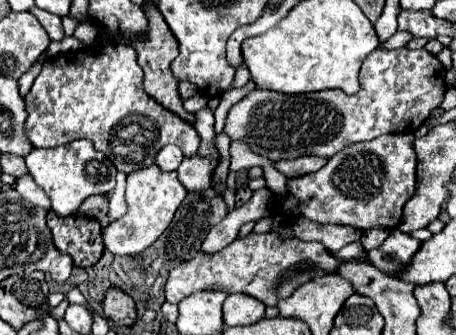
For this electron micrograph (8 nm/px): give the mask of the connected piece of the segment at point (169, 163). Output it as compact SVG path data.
M165 146L165 148L157 154L155 164L157 164L161 170L165 170L165 172L173 172L173 170L177 168L177 164L181 164L181 160L183 160L181 148L177 148L177 146Z

